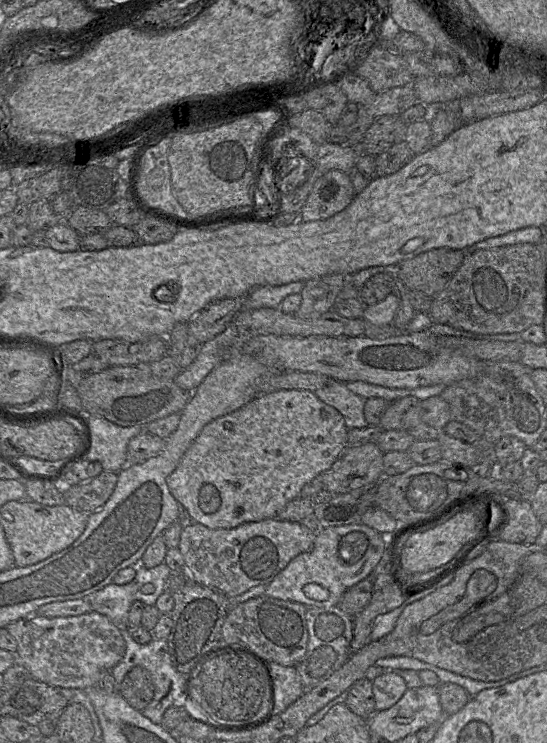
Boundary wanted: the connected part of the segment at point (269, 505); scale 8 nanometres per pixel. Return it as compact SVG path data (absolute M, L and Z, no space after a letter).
M277 390L267 394L259 394L240 409L216 418L203 427L198 436L185 451L175 470L167 477L168 489L175 500L187 511L190 517L199 524L210 529L231 529L249 522L259 522L276 518L288 502L297 498L308 482L332 467L347 447L347 433L344 417L333 407L322 402L309 390Z

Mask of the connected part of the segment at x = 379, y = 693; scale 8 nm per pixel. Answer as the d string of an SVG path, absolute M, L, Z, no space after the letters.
M386 670L372 681L376 711L387 710L396 704L406 692L405 680L392 670Z

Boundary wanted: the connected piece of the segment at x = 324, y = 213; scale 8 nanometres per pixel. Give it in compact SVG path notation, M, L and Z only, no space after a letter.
M329 170L316 179L298 213L298 221L327 219L345 209L354 197L354 188L348 174L340 170Z

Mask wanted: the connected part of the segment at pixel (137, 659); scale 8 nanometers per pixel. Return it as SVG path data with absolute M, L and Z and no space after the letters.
M129 629L122 630L121 633L126 643L126 651L123 658L110 670L110 673L115 681L120 684L125 675L135 666L141 666L148 671L154 685L154 696L141 712L153 723L161 725L166 709L183 699L182 689L185 675L178 672L172 665L167 639L153 638L147 644L139 644L133 640Z

